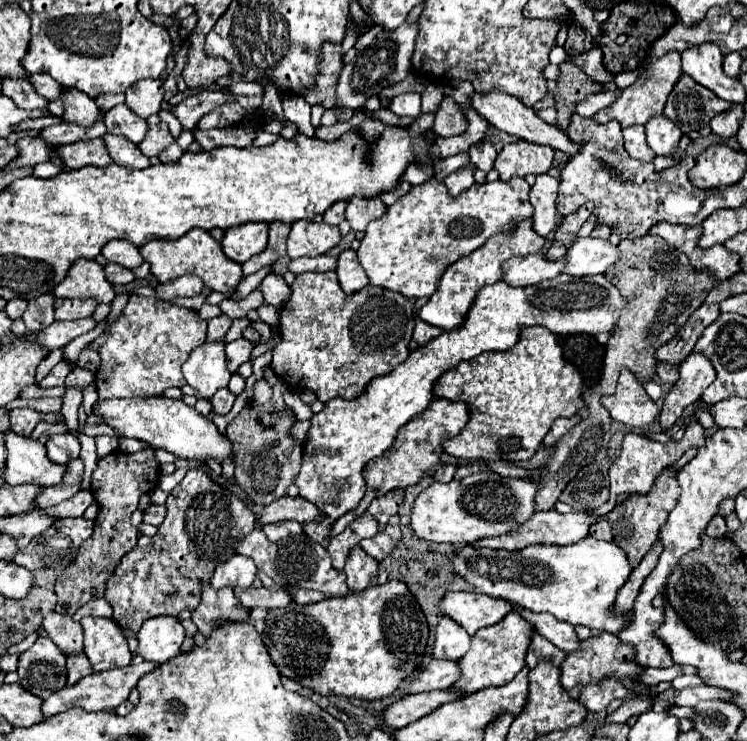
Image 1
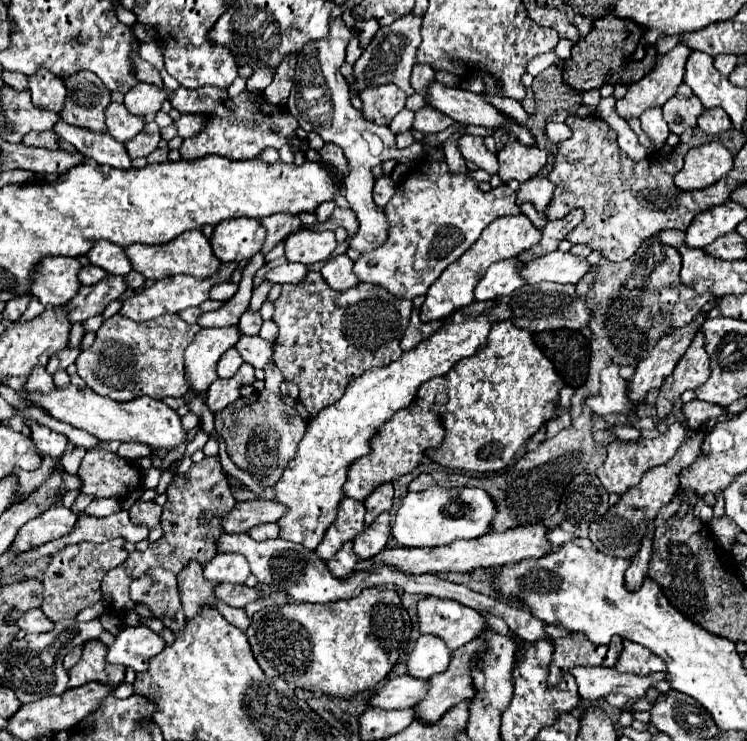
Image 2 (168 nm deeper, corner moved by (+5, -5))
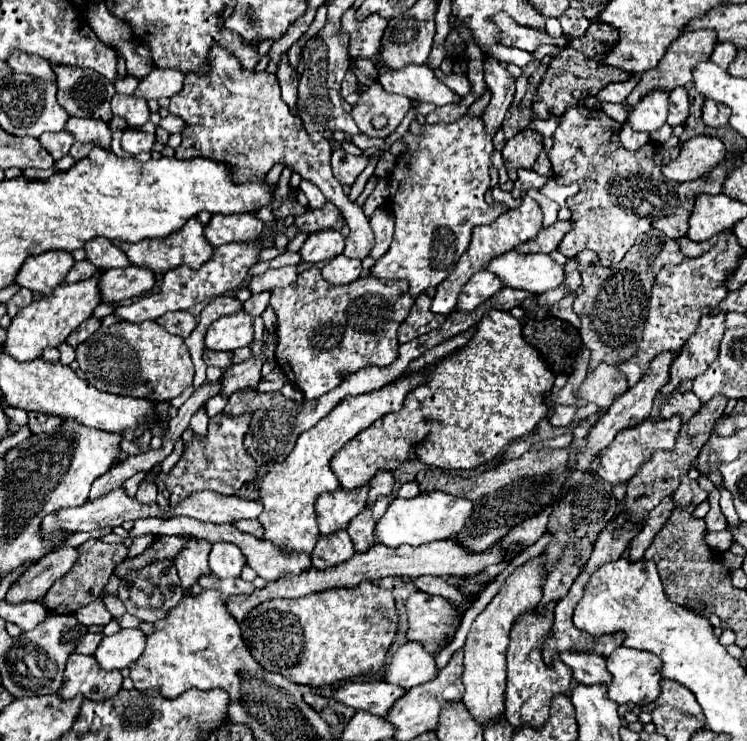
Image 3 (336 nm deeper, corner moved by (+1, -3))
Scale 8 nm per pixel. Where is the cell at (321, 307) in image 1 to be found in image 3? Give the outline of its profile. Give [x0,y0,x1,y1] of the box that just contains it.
[270,268,414,400]

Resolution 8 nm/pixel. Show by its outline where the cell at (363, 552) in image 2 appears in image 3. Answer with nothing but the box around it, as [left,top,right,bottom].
[348,498,390,552]

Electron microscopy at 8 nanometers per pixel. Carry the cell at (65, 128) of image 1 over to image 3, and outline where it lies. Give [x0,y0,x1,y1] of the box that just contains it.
[54,66,114,122]

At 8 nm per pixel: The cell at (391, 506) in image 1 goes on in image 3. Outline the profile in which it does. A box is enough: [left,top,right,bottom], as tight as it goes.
[368,472,394,504]

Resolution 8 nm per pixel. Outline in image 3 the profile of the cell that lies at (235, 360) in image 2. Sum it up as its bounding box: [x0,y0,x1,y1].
[204,350,232,370]

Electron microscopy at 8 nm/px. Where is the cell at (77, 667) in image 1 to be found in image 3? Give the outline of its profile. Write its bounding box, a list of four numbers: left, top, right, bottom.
[74,632,102,654]

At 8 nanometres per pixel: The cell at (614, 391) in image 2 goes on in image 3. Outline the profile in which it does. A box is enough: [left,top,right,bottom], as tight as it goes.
[574,364,628,410]

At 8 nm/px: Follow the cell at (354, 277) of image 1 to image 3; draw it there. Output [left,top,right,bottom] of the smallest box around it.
[322,254,362,284]

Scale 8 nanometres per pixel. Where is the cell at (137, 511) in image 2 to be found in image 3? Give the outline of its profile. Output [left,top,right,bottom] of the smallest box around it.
[136,480,158,504]

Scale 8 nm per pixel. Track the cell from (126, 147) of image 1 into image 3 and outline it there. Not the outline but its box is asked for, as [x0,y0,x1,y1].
[66,117,112,150]

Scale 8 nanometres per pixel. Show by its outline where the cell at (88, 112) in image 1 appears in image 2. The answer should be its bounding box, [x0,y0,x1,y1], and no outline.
[28,70,66,114]

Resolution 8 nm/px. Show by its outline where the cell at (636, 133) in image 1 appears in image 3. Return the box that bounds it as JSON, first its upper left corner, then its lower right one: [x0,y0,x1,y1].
[620,124,650,152]

